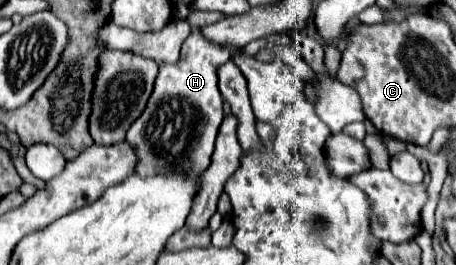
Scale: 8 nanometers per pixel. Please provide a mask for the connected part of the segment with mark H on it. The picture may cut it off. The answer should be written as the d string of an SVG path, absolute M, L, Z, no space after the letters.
M193 28L181 46L181 60L177 64L163 64L159 68L159 76L155 80L155 90L147 102L147 108L133 122L133 126L127 132L127 142L135 146L137 156L139 156L139 164L135 170L139 176L167 174L167 172L199 174L209 166L213 146L215 146L215 136L217 136L219 124L223 120L223 98L217 88L217 72L215 70L221 64L225 64L227 58L229 58L227 48L209 42L207 38L203 38L199 28Z

